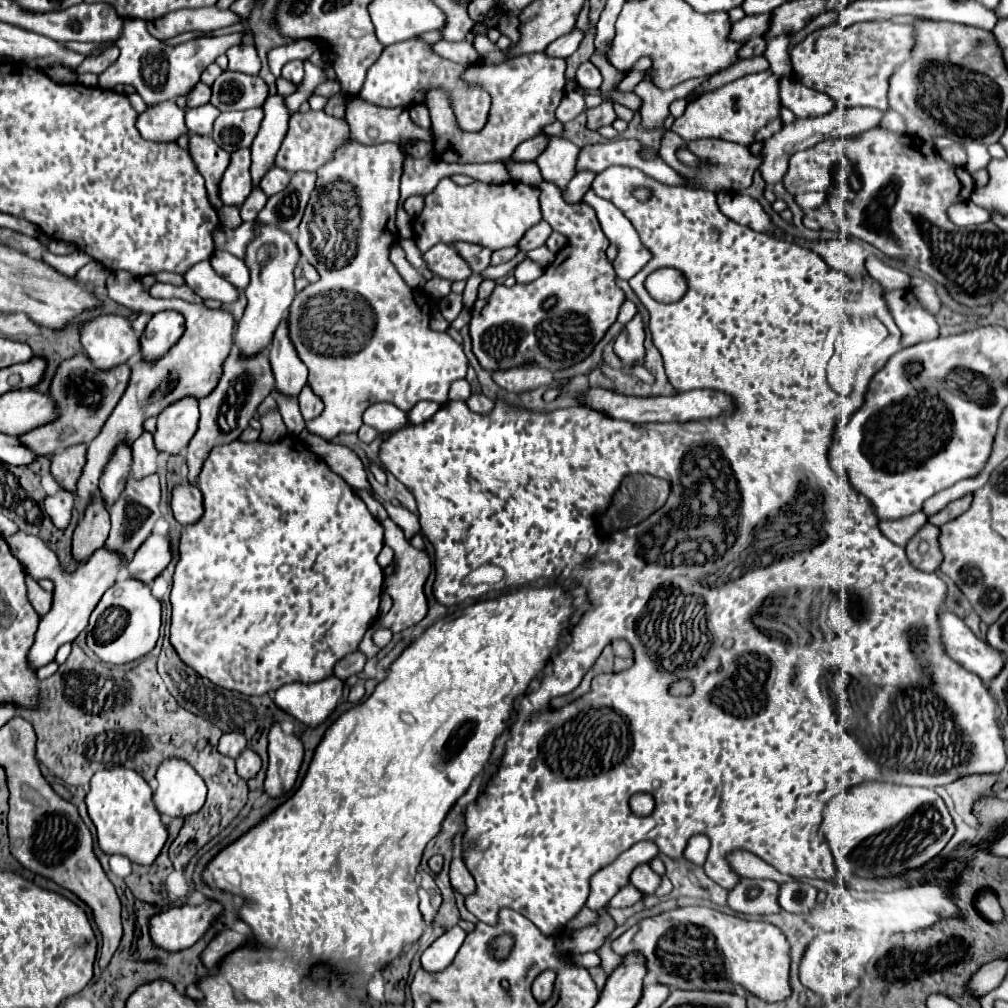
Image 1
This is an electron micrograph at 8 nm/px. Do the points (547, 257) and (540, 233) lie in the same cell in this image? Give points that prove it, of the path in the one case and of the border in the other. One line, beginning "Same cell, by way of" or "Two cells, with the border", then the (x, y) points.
Two cells, with the border (526, 253), (529, 253), (531, 250), (534, 250), (535, 248), (540, 248), (541, 246), (546, 245)

